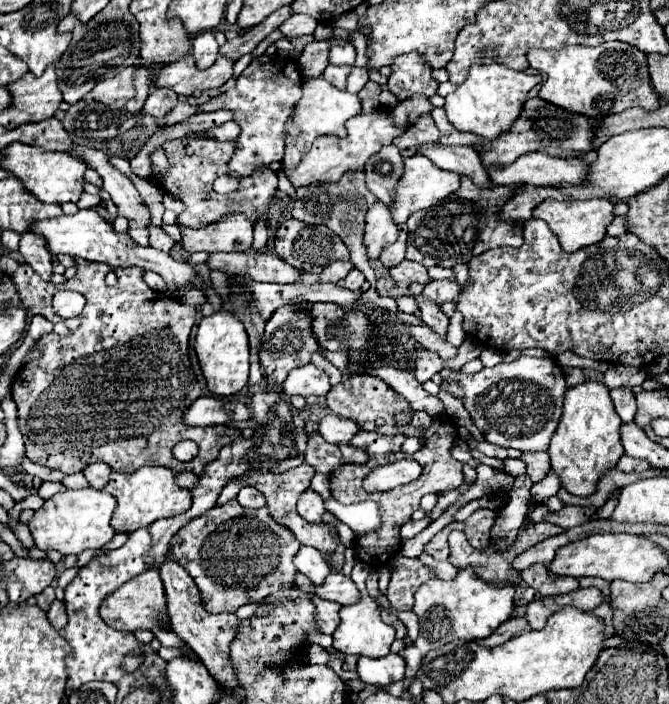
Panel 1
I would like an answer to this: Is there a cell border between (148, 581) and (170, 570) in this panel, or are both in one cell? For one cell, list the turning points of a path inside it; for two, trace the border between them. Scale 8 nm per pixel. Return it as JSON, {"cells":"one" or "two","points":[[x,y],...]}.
{"cells":"two","points":[[158,569],[165,589],[165,596],[167,599],[167,610],[169,613],[172,630]]}

